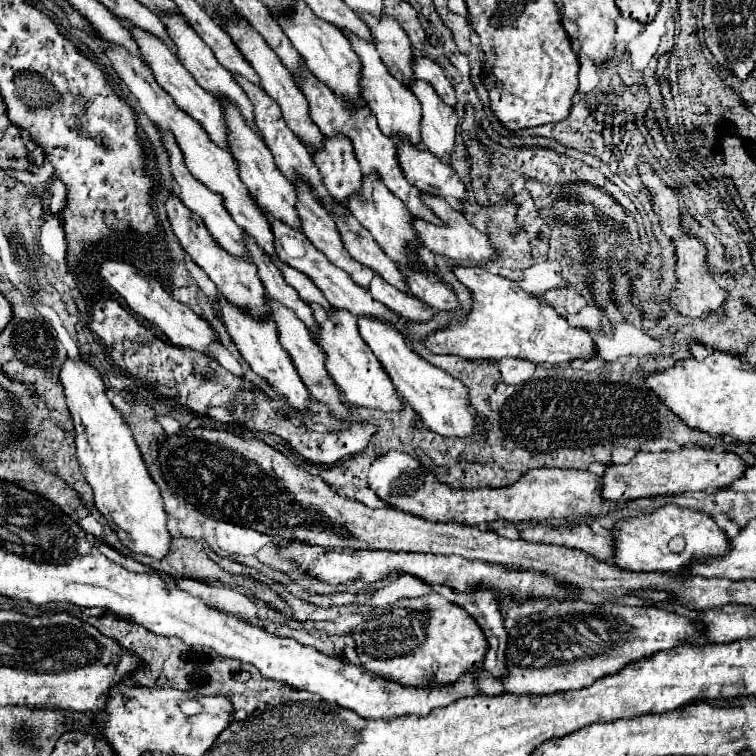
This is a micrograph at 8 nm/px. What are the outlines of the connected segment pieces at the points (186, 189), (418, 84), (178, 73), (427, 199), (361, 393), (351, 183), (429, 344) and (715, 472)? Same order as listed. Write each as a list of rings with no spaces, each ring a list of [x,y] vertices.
[[[159,129],[159,135],[163,137],[163,147],[165,147],[167,153],[169,153],[171,173],[173,173],[175,183],[179,185],[179,197],[181,197],[183,205],[189,207],[193,213],[197,213],[197,215],[205,221],[209,233],[213,235],[213,239],[215,239],[223,249],[227,249],[231,255],[245,255],[245,257],[247,257],[249,251],[247,251],[245,241],[243,241],[243,229],[241,229],[239,225],[235,225],[235,221],[231,219],[231,215],[225,211],[223,199],[221,199],[217,193],[213,193],[211,189],[207,189],[201,181],[195,181],[195,177],[191,177],[191,173],[187,173],[187,167],[183,165],[183,153],[181,153],[179,145],[175,145],[175,137],[171,137],[171,133],[163,133],[161,129]]]
[[[411,81],[409,85],[415,93],[415,97],[421,103],[423,117],[421,117],[421,143],[427,151],[431,151],[435,157],[441,157],[447,161],[447,157],[453,151],[455,133],[457,133],[457,115],[455,109],[443,103],[435,89],[427,85],[427,81]]]
[[[131,25],[127,27],[131,31],[131,37],[135,39],[137,47],[139,47],[139,53],[141,53],[141,59],[145,61],[145,65],[149,65],[155,81],[175,99],[175,103],[185,111],[189,113],[191,117],[195,117],[203,129],[207,129],[209,137],[213,143],[217,143],[219,147],[223,149],[229,149],[227,147],[227,125],[223,121],[223,109],[219,105],[219,101],[215,97],[211,97],[211,93],[207,93],[193,77],[191,73],[185,71],[185,67],[181,65],[181,61],[177,59],[177,55],[171,53],[171,49],[167,49],[167,45],[163,45],[163,41],[159,41],[157,37],[151,37],[151,33],[143,33],[143,29],[131,29]]]
[[[423,193],[423,203],[435,213],[435,217],[441,219],[443,225],[433,225],[433,223],[427,223],[419,217],[413,217],[411,219],[411,225],[413,229],[417,231],[417,239],[429,247],[433,253],[439,253],[439,255],[445,255],[453,261],[459,261],[459,263],[481,263],[481,261],[487,261],[491,255],[493,255],[493,247],[487,239],[485,233],[477,231],[467,219],[463,213],[459,213],[457,209],[453,209],[443,197],[431,197],[429,193]]]
[[[311,305],[311,311],[315,313],[315,321],[319,321],[319,337],[315,337],[315,343],[323,349],[327,357],[327,371],[331,373],[331,379],[341,389],[343,397],[355,405],[369,407],[369,409],[383,409],[383,411],[399,411],[401,399],[381,367],[379,359],[371,353],[369,345],[359,337],[357,331],[357,317],[347,313],[345,309],[323,309],[321,305]]]
[[[325,137],[319,149],[313,149],[313,161],[319,165],[323,183],[333,199],[345,203],[347,197],[361,189],[361,169],[355,161],[355,149],[347,137]]]
[[[455,265],[453,273],[471,291],[473,307],[463,321],[451,321],[445,329],[431,331],[425,337],[423,345],[431,353],[449,353],[463,359],[523,357],[537,365],[559,365],[571,359],[595,357],[595,343],[589,331],[571,327],[551,305],[537,301],[511,279],[473,265]]]
[[[681,447],[679,451],[661,451],[661,453],[643,453],[639,451],[627,465],[607,465],[603,475],[601,497],[607,501],[633,501],[639,497],[655,495],[673,495],[687,491],[709,491],[723,489],[731,481],[739,479],[747,465],[741,457],[733,453],[715,453],[701,447]]]

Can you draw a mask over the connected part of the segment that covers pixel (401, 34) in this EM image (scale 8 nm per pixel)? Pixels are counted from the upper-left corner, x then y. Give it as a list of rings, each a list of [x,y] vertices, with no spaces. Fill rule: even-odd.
[[[357,13],[367,27],[371,29],[371,35],[375,37],[375,47],[379,51],[381,61],[389,69],[393,77],[397,77],[401,83],[409,85],[411,79],[415,79],[411,71],[411,41],[407,39],[407,33],[397,25],[393,17],[371,17],[371,13]]]

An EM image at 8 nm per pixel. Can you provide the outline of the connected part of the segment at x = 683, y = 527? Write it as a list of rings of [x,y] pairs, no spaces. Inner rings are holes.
[[[667,503],[653,513],[633,517],[629,521],[615,523],[615,537],[613,537],[613,563],[627,571],[659,571],[659,573],[679,573],[689,567],[693,561],[701,557],[721,557],[729,551],[727,535],[715,525],[715,521],[701,511],[695,509],[681,509],[673,503]],[[681,535],[687,545],[681,553],[673,553],[669,549],[669,541]]]

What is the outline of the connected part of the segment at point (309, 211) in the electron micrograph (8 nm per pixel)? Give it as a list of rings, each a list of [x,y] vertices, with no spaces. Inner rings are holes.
[[[295,189],[299,193],[299,221],[303,221],[303,235],[327,255],[327,259],[351,275],[351,279],[361,285],[363,289],[369,287],[373,271],[361,263],[357,263],[343,247],[341,235],[337,233],[335,221],[329,213],[307,193],[307,189]]]

